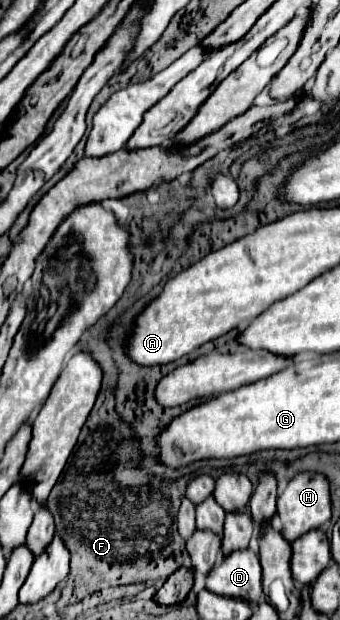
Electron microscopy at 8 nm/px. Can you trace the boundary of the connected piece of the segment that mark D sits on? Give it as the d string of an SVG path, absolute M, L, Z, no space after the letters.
M237 550L229 554L207 576L207 590L227 598L239 598L257 604L263 596L261 566L253 550Z

